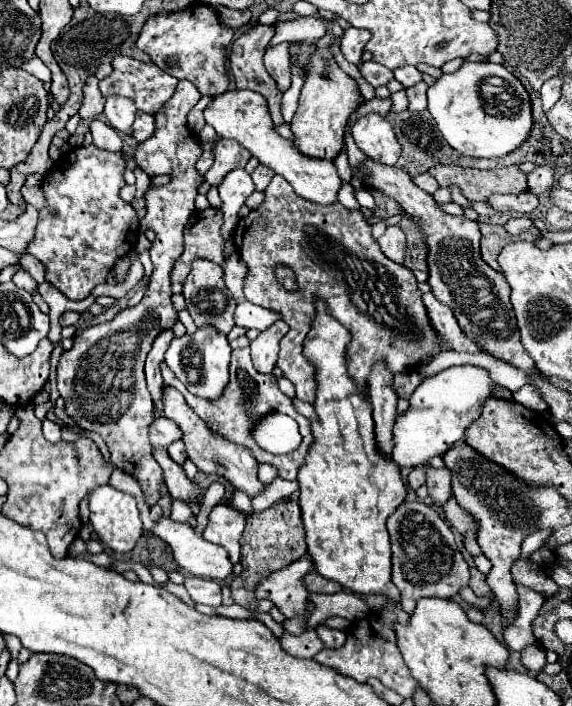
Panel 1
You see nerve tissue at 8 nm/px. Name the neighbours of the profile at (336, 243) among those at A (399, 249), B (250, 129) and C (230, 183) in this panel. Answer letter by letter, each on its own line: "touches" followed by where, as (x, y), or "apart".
A: touches (388, 256)
B: touches (301, 196)
C: touches (235, 229)

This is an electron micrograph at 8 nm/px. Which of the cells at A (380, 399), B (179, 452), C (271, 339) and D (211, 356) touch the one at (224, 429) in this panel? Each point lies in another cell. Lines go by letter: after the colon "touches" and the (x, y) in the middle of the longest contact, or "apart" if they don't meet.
A: touches (308, 450)
B: apart
C: touches (254, 366)
D: touches (194, 394)

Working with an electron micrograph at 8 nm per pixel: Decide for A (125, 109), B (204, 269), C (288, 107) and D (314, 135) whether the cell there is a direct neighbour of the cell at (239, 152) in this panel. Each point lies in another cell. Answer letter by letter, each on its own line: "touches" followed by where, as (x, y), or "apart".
A: apart
B: apart
C: apart
D: apart

